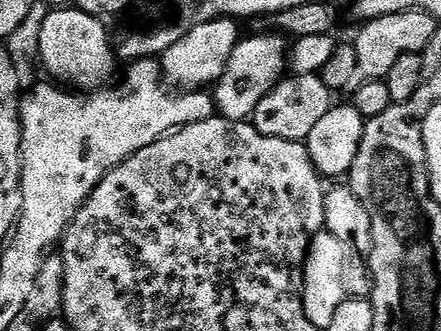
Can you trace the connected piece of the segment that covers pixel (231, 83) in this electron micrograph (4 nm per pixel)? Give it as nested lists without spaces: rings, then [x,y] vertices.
[[[259,34],[256,38],[244,37],[235,45],[225,72],[213,87],[216,101],[220,105],[233,100],[234,108],[245,113],[242,115],[254,115],[257,104],[261,104],[261,100],[269,92],[273,92],[278,82],[283,81],[289,66],[289,42],[286,37],[275,34]]]

